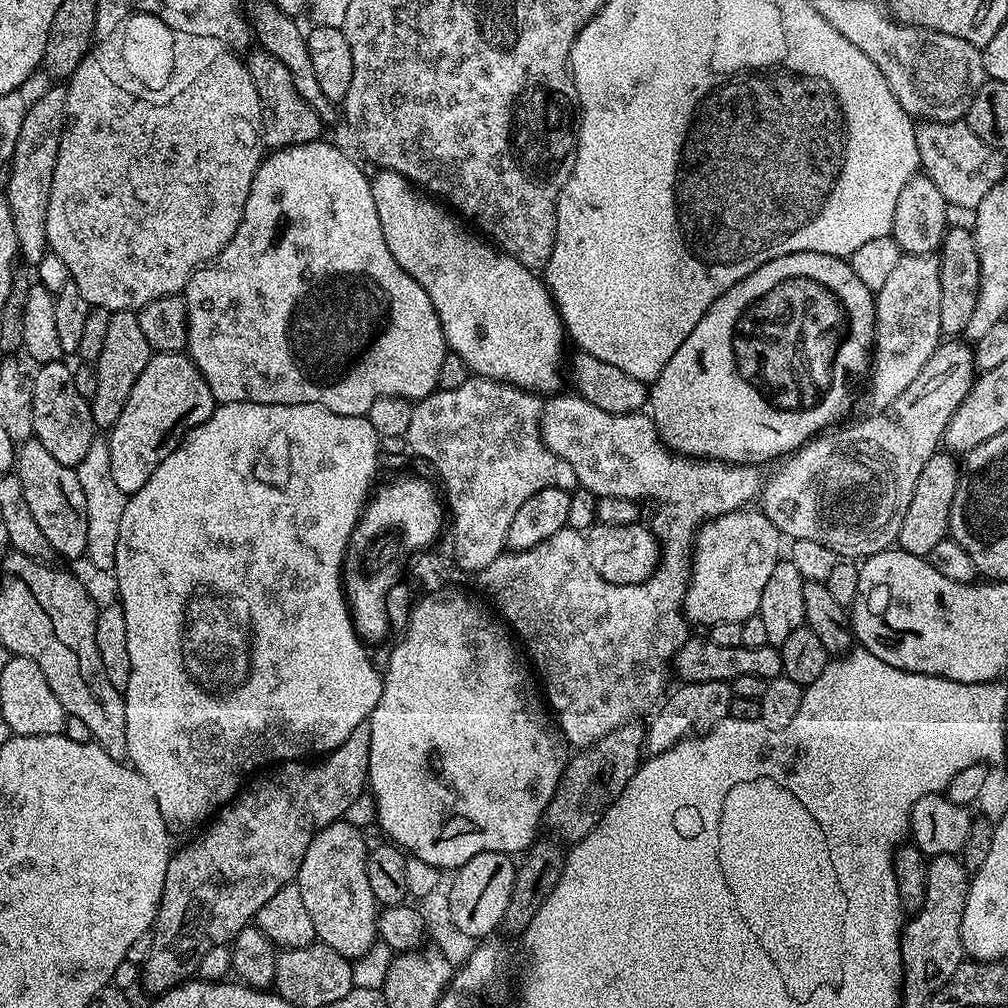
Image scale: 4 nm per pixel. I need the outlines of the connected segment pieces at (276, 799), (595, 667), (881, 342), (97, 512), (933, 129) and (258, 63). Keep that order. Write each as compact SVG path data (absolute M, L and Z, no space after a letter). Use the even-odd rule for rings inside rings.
M361 726L342 746L327 753L319 762L288 762L277 767L273 776L258 781L256 788L241 791L225 804L218 818L207 825L209 828L197 840L190 841L188 848L177 847L166 866L166 882L160 909L156 911L156 923L150 932L152 945L142 972L142 988L159 994L185 984L197 975L206 950L213 944L228 944L243 928L249 927L261 904L270 902L282 886L295 881L300 859L306 858L306 846L310 846L317 830L331 824L334 818L344 818L347 807L366 792L369 762L370 730Z
M552 394L543 401L542 411L540 413L540 436L544 439L544 445L554 454L558 454L558 458L562 458L566 462L570 462L570 466L574 466L576 471L576 482L579 487L591 492L593 496L599 498L602 496L617 496L618 498L630 498L637 502L645 502L644 500L653 500L656 503L656 517L650 521L650 528L655 533L660 543L660 562L652 574L645 581L638 582L637 585L616 585L614 582L604 581L599 576L597 570L589 566L582 568L564 568L564 560L580 560L585 559L585 549L578 548L552 548L553 546L541 546L531 548L525 552L514 552L505 550L498 558L494 558L494 562L490 562L490 566L486 566L486 570L478 573L480 580L479 591L494 605L495 611L510 625L511 631L522 641L523 647L528 647L527 655L532 655L531 663L534 665L535 671L538 673L539 683L542 685L543 695L546 697L546 704L555 714L556 722L560 726L560 731L564 733L565 741L576 748L585 748L605 737L606 734L612 733L614 729L621 728L622 725L633 723L641 719L646 712L651 713L664 700L668 684L668 676L670 680L670 669L673 667L676 651L682 647L690 638L690 621L684 615L684 599L686 598L686 590L688 589L688 580L692 576L692 554L696 543L696 532L707 522L718 518L722 514L730 514L738 512L749 507L751 502L759 501L760 494L764 490L765 473L755 464L725 464L723 460L709 460L707 458L693 458L690 456L681 456L667 448L664 441L661 440L656 423L652 421L651 415L645 414L643 411L631 412L630 414L606 414L606 410L598 410L598 406L590 406L590 402L586 402L581 396L575 394Z
M901 255L898 266L888 275L876 298L876 338L870 357L868 392L872 395L872 408L890 406L934 354L942 342L938 322L938 302L942 298L940 261L935 255ZM872 376L872 377L871 377Z
M97 436L90 444L89 453L76 469L76 477L82 485L87 508L87 550L85 557L98 570L111 571L116 564L118 527L122 522L127 496L115 485L110 471L110 452L105 437Z
M927 121L916 124L916 141L920 155L920 168L938 190L947 198L949 205L975 210L1002 182L1006 174L1005 153L994 146L982 142L974 130L965 122L943 124L940 121Z
M255 49L246 63L248 73L254 80L260 100L260 129L263 145L269 149L286 148L290 145L302 145L321 139L324 121L294 89L294 80L290 70L264 49Z

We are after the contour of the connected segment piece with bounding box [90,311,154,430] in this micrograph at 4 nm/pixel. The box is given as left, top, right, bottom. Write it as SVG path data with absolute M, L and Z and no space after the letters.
M114 312L107 317L108 325L104 328L104 337L100 340L100 353L96 356L94 367L98 374L98 390L90 401L92 417L97 429L110 430L118 422L126 407L126 398L130 398L130 390L134 390L134 382L138 382L138 374L146 370L146 362L154 355L150 342L146 342L142 334L142 326L138 326L136 312Z

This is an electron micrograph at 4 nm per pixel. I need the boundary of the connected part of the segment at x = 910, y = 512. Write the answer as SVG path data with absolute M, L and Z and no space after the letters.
M938 450L926 462L922 474L918 474L918 486L914 486L914 498L906 509L906 518L902 518L902 530L898 530L898 544L903 551L925 558L949 535L948 519L954 502L954 494L960 485L961 469L955 455Z

